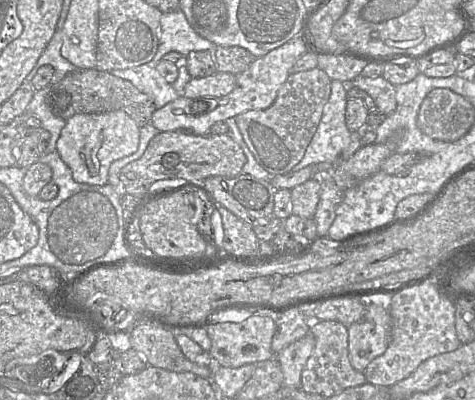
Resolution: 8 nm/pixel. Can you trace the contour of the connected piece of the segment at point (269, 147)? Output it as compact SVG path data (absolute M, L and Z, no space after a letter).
M317 67L291 73L270 107L246 111L235 117L247 147L266 171L273 175L286 174L302 160L329 100L331 81L325 71Z

